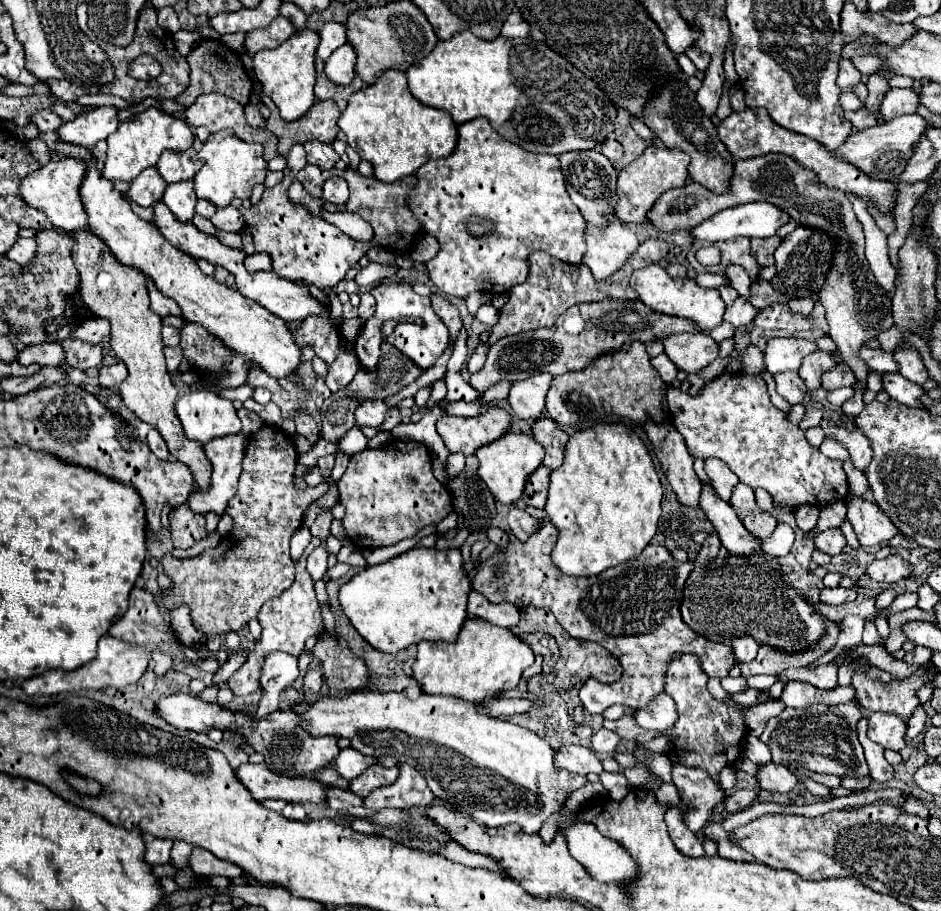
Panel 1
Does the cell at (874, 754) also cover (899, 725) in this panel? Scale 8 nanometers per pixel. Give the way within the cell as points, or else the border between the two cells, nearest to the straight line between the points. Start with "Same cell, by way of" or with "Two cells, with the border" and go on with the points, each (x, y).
Two cells, with the border (866, 715), (868, 717), (867, 736), (873, 742), (880, 744), (880, 747), (883, 747), (884, 749)

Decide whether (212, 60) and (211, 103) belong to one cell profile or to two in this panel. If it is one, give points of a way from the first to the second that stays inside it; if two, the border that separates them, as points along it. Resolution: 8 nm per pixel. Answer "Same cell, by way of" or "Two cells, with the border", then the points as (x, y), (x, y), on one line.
Two cells, with the border (187, 108), (194, 104), (199, 96), (212, 93), (228, 96), (233, 100), (237, 100), (244, 107)

